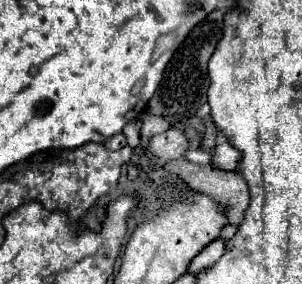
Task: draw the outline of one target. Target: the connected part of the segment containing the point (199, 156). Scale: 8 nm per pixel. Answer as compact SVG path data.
M198 147L198 149L190 149L190 151L186 153L188 161L200 163L200 165L212 165L212 155L214 155L214 147L210 147L210 149Z

